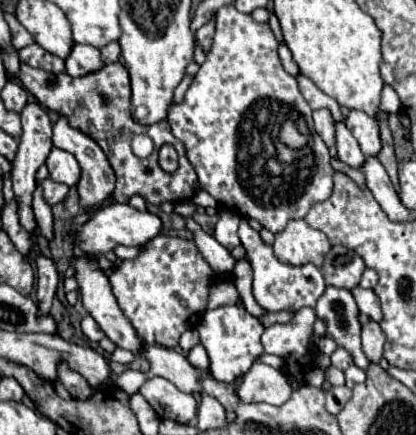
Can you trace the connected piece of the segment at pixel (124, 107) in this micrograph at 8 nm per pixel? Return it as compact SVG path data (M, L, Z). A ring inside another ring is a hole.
M22 62L18 78L22 86L28 92L32 92L44 108L56 114L64 114L74 128L80 128L84 134L88 134L92 140L100 144L100 148L108 156L114 168L114 174L116 174L116 188L114 188L116 202L128 202L134 194L138 194L146 202L154 206L162 206L164 202L178 204L184 200L192 200L192 196L198 192L198 176L190 160L186 158L184 144L172 136L168 122L162 120L154 126L142 126L132 118L130 114L130 78L128 78L128 70L124 64L120 62L106 64L102 70L94 74L72 78L68 74L44 72L40 68L32 68ZM136 134L148 134L150 138L154 138L154 152L148 158L134 156L130 142ZM162 144L172 144L180 154L180 168L174 174L164 172L158 164L158 150Z

